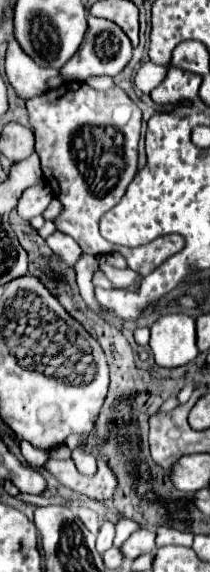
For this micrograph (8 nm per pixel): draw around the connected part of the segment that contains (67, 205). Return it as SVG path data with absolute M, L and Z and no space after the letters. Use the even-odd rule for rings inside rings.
M73 81L47 91L27 101L29 123L35 133L35 151L41 157L43 173L53 183L57 199L63 203L63 213L55 219L59 231L71 235L89 255L105 255L119 251L125 255L129 269L141 277L157 269L167 257L185 247L181 235L165 235L143 247L119 247L109 243L99 233L101 217L113 209L131 179L137 173L137 145L141 137L141 109L129 103L129 97L119 87L95 91L85 83Z

